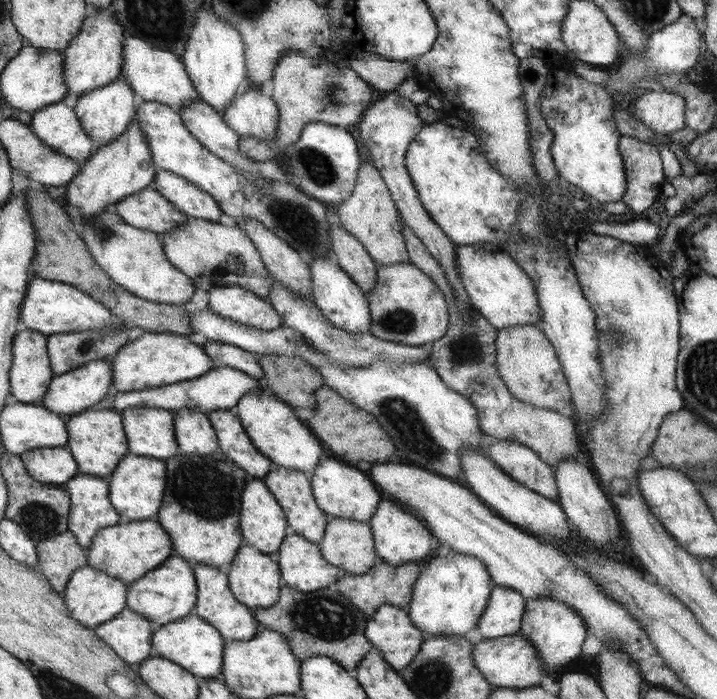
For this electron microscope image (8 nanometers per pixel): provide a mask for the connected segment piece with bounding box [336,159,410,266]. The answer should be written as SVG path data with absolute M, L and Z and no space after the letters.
M369 159L359 168L359 180L350 197L337 206L340 224L344 230L351 232L367 248L376 264L390 266L392 264L410 262L407 250L407 238L403 234L404 222L399 208L394 201L385 179L378 167Z

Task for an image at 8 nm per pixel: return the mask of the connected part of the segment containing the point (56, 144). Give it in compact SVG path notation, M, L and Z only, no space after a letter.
M62 101L32 112L30 127L48 146L76 162L83 164L94 153L95 144L78 115Z

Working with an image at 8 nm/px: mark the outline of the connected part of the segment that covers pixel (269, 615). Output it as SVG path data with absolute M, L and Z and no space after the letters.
M283 586L278 599L275 605L255 609L253 613L261 628L276 630L286 635L291 650L301 662L324 656L334 659L348 671L353 671L374 649L374 643L365 633L369 617L358 607L354 607L351 599L340 594L335 587L304 592Z

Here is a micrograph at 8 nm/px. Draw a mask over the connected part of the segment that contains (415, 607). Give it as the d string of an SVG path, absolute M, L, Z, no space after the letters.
M451 551L444 558L429 559L415 582L412 600L406 607L411 621L426 637L466 636L472 628L478 627L487 608L492 592L491 580L484 563L472 555Z

